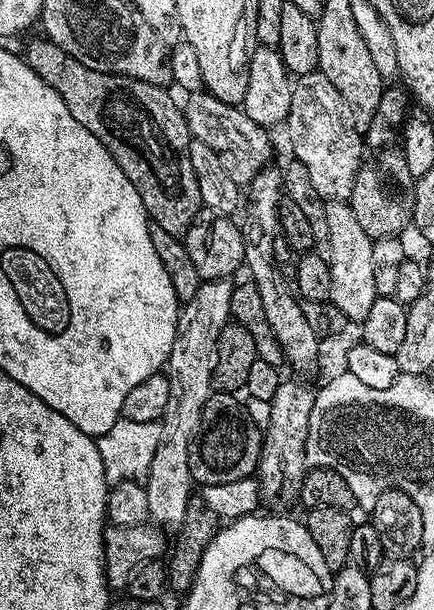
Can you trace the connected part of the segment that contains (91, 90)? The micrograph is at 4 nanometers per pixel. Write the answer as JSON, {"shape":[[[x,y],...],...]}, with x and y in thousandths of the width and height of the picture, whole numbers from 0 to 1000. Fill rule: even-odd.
{"shape":[[[101,59],[67,69],[53,93],[108,139],[141,154],[164,190],[265,256],[283,289],[311,302],[348,364],[399,385],[424,385],[465,336],[459,302],[440,275],[440,221],[410,170],[369,148],[364,136],[200,111]]]}

